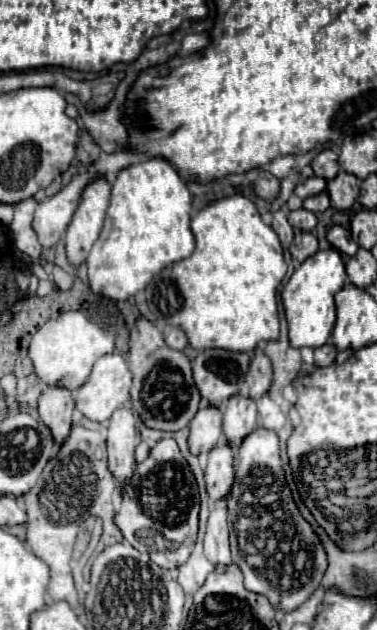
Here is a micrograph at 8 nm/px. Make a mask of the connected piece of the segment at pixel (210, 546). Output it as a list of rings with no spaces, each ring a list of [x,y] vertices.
[[[225,500],[217,502],[209,514],[207,532],[205,532],[205,540],[203,540],[203,554],[215,566],[229,566],[231,564]]]

